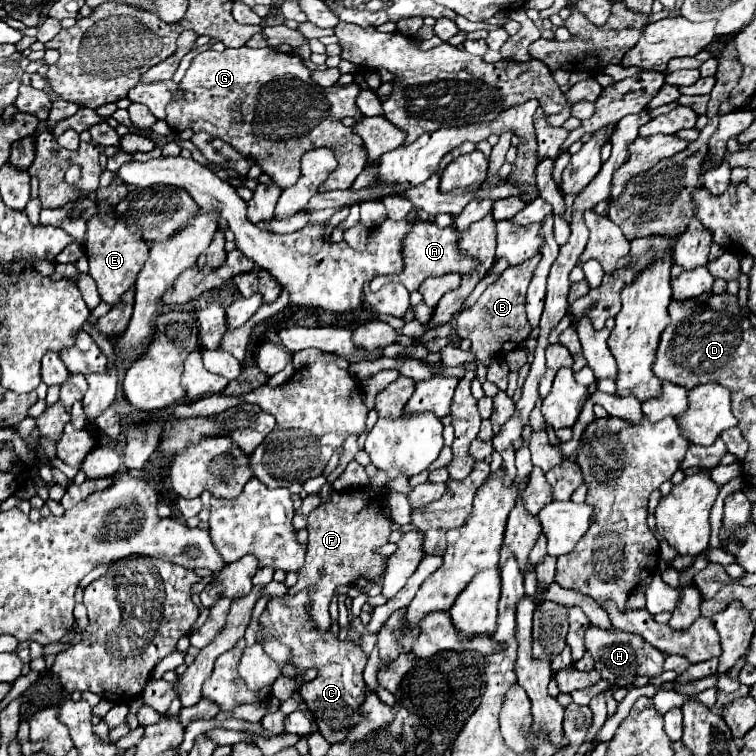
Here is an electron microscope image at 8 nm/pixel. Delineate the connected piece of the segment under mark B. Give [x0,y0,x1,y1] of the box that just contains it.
[456,257,538,365]

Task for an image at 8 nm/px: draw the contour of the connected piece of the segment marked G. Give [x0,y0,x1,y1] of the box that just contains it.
[166,47,368,193]

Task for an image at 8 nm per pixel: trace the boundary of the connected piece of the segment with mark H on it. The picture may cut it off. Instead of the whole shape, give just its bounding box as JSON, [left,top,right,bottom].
[586,627,666,685]

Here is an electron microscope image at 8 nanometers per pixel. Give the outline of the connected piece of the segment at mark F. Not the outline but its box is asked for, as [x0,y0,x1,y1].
[288,469,412,633]

